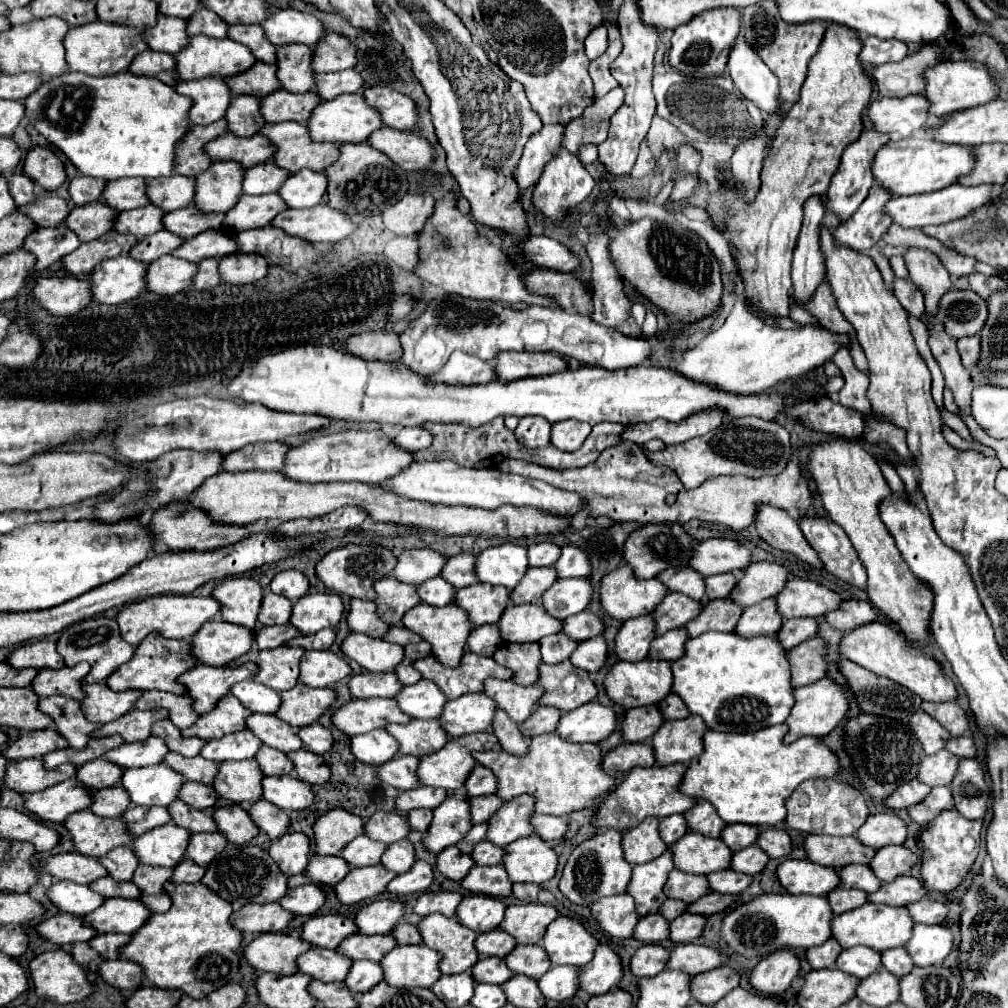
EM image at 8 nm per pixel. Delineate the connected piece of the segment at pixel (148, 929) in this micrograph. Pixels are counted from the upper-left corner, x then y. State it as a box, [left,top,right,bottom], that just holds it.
[120,882,242,998]

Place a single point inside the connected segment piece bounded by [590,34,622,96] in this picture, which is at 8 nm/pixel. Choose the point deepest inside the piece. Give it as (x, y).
(600, 68)

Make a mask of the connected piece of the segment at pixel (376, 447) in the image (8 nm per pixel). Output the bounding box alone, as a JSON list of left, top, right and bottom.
[282,430,412,484]

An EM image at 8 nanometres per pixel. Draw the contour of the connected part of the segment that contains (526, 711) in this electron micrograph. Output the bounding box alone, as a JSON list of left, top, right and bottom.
[484,678,544,722]

